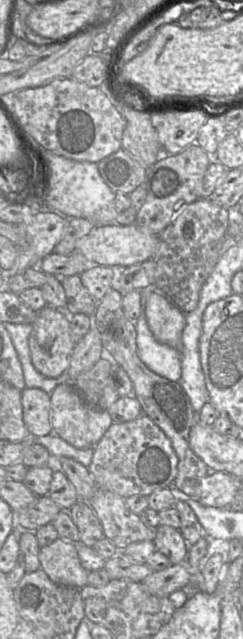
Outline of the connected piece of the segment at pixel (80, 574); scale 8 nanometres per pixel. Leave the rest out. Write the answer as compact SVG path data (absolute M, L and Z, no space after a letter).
M58 537L51 544L40 548L40 568L56 584L83 588L87 584L88 571L83 568L76 543Z

